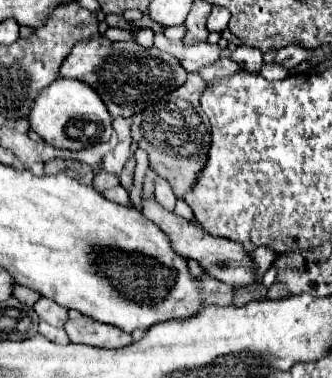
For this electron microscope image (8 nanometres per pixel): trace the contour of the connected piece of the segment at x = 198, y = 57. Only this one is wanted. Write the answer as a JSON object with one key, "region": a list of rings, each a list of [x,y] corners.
{"region":[[[155,33],[154,46],[161,51],[173,53],[187,73],[199,73],[201,67],[207,67],[219,59],[219,45],[209,43],[193,43],[183,45],[181,41],[169,41],[163,33]]]}

